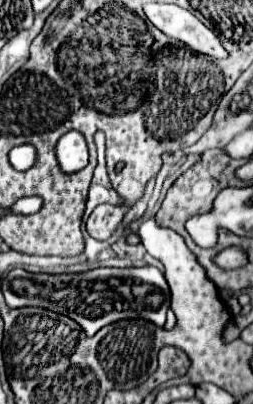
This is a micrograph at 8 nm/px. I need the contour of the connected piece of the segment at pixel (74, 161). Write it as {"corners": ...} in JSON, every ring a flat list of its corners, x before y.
{"corners":[[68,131,66,135,60,137,56,145,56,155,62,171,66,173,80,171,88,163,88,147,84,137,78,131]]}

